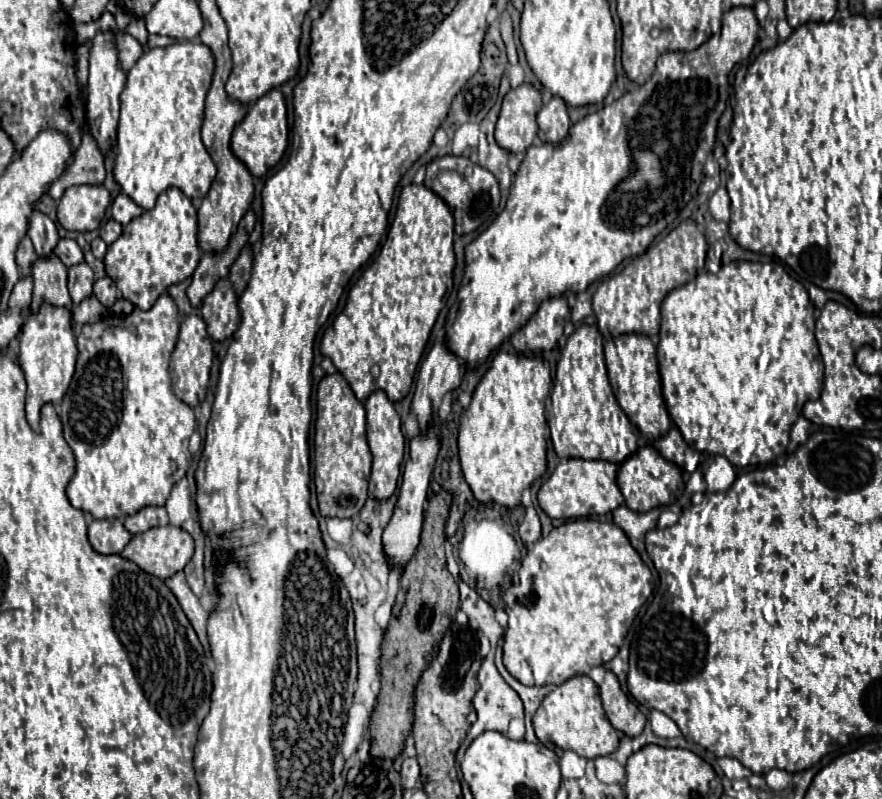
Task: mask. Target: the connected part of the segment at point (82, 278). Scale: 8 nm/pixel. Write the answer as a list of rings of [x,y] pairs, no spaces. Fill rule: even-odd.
[[[86,262],[68,268],[68,290],[74,306],[78,306],[84,298],[92,296],[92,286],[94,286],[94,272]]]

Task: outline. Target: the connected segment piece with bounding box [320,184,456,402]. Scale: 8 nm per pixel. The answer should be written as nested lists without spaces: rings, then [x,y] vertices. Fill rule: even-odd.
[[[422,184],[406,186],[378,258],[356,280],[342,314],[324,330],[320,342],[320,352],[334,362],[360,402],[376,390],[384,390],[390,402],[400,402],[408,394],[442,298],[454,284],[452,236],[454,218],[446,202]],[[372,366],[378,366],[376,378],[370,374]]]

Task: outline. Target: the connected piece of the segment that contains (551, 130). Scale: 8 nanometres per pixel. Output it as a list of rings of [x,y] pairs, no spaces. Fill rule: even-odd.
[[[554,96],[548,104],[544,104],[536,114],[536,120],[538,120],[538,138],[542,142],[556,144],[566,138],[570,118],[568,118],[568,106],[562,98]]]

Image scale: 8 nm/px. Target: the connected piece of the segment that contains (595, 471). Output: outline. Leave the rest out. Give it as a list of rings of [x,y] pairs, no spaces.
[[[566,458],[554,468],[550,478],[538,490],[538,504],[550,518],[590,518],[602,516],[624,504],[616,484],[616,464],[606,460],[580,460]]]

